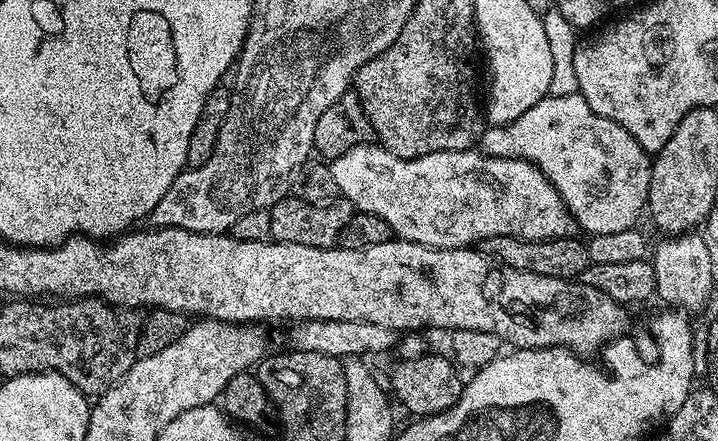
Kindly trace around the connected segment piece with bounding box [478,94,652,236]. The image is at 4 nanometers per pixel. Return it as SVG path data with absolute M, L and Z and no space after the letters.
M549 94L542 102L538 102L538 106L530 106L530 110L522 114L522 118L514 118L514 122L503 126L485 127L478 144L489 156L530 161L556 187L577 225L581 229L585 228L592 236L635 228L638 224L636 219L645 215L652 177L652 160L649 153L644 151L642 145L625 128L618 126L610 118L594 114L586 98L579 94Z

